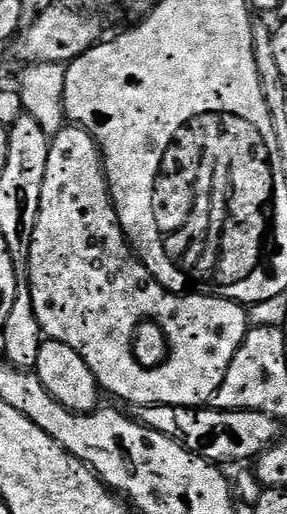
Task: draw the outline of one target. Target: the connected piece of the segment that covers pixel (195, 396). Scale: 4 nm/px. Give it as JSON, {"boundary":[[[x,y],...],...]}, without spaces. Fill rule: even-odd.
{"boundary":[[[66,124],[57,134],[51,135],[50,139],[49,159],[46,163],[45,180],[42,183],[41,211],[38,212],[38,222],[35,225],[29,258],[30,292],[34,304],[34,316],[38,316],[41,335],[45,339],[61,342],[74,348],[74,352],[78,352],[78,356],[82,356],[82,360],[86,360],[90,372],[94,372],[96,384],[101,391],[105,395],[113,394],[114,397],[129,402],[129,407],[152,405],[207,407],[218,392],[218,388],[222,388],[222,380],[226,380],[226,368],[230,368],[230,360],[234,360],[234,352],[238,352],[242,340],[248,334],[250,323],[247,309],[241,303],[231,302],[225,298],[215,298],[209,294],[171,294],[166,287],[158,284],[156,277],[140,263],[140,258],[128,242],[124,229],[120,227],[120,221],[112,203],[112,193],[108,191],[108,177],[104,174],[104,158],[100,154],[100,146],[90,136],[90,132],[86,132],[81,126]],[[149,320],[156,322],[167,336],[168,358],[158,367],[146,368],[140,366],[138,360],[135,359],[135,354],[132,351],[132,340],[140,323]]]}

